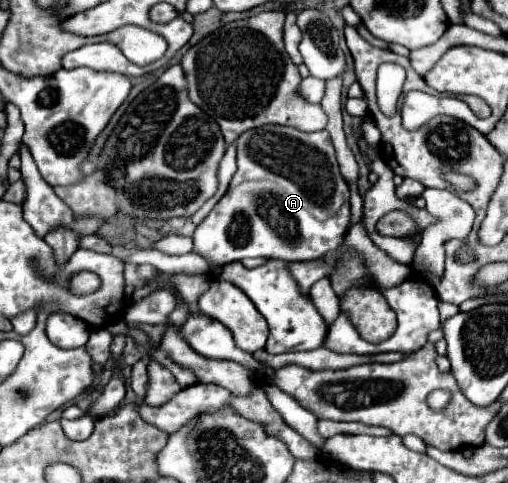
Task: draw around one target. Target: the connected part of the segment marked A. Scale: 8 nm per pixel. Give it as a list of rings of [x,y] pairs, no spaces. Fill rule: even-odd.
[[[268,124],[246,130],[236,146],[238,170],[228,192],[198,224],[194,252],[222,266],[244,258],[308,262],[336,252],[336,268],[330,274],[334,292],[342,298],[350,288],[368,288],[364,256],[342,250],[350,224],[350,188],[338,170],[330,134]]]

